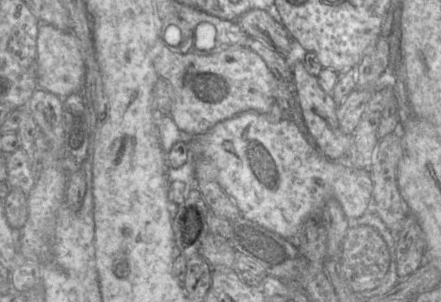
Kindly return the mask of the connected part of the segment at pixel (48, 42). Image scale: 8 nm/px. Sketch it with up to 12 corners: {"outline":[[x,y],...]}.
{"outline":[[40,23],[38,87],[81,92],[86,67],[72,31]]}

